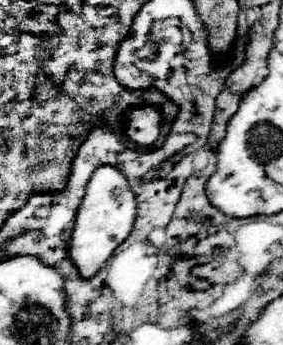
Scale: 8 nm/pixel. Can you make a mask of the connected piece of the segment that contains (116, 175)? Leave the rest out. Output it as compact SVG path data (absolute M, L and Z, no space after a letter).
M101 165L89 179L85 197L77 209L75 227L69 239L69 261L77 265L81 277L93 277L103 263L111 257L115 247L119 247L133 229L135 221L135 197L131 193L127 177L109 165Z

